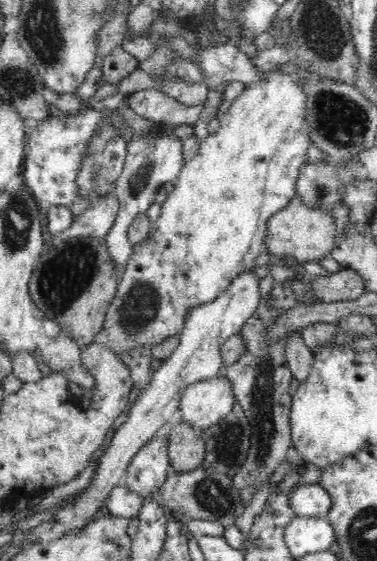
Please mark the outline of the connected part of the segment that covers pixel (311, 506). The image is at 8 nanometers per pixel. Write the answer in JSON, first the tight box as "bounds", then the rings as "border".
{"bounds":[288,484,332,518],"border":[[[296,484],[289,491],[288,500],[298,517],[325,518],[332,508],[332,498],[320,484]]]}

